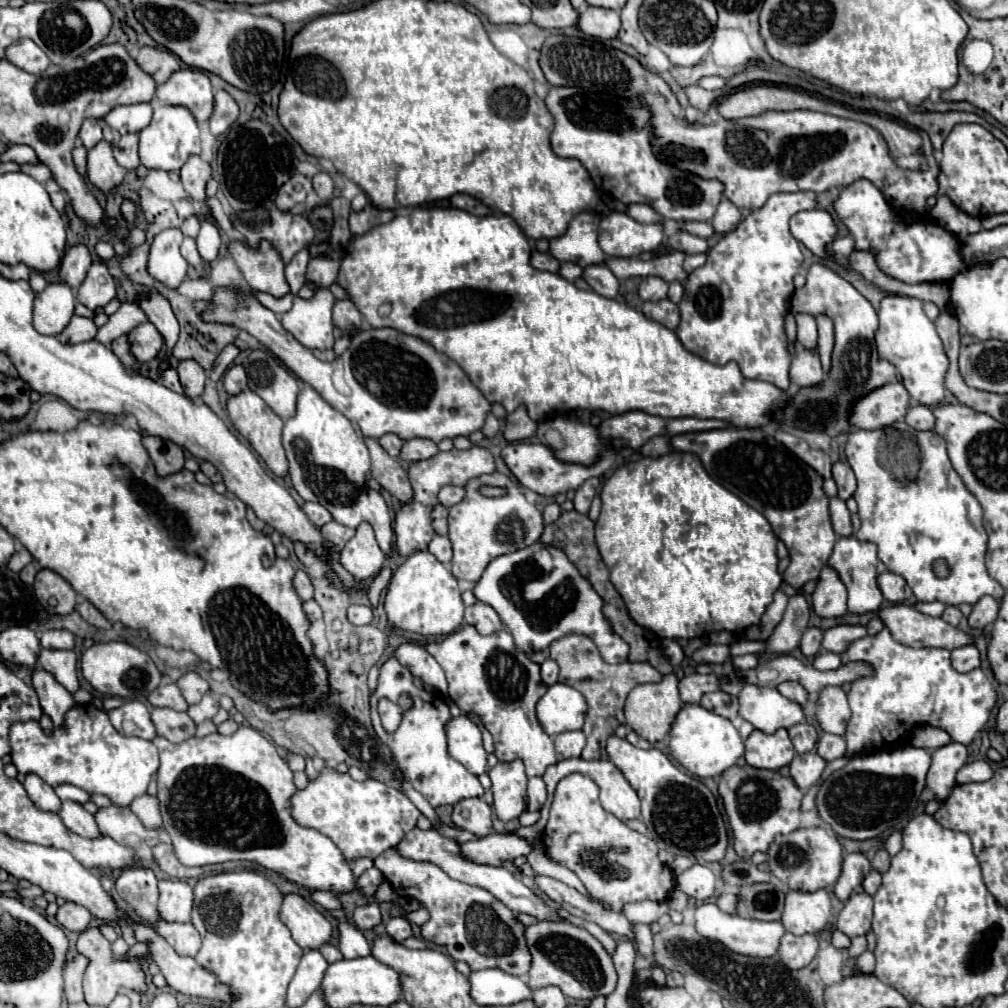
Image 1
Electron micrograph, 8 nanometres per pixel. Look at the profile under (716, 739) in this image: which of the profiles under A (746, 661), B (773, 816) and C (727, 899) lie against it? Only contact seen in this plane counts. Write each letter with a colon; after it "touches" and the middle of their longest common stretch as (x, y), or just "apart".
A: apart
B: touches (727, 769)
C: apart

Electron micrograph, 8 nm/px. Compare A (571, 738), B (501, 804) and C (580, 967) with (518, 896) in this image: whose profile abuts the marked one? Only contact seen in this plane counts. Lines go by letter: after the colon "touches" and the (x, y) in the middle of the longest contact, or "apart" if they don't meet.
A: apart
B: apart
C: touches (550, 920)

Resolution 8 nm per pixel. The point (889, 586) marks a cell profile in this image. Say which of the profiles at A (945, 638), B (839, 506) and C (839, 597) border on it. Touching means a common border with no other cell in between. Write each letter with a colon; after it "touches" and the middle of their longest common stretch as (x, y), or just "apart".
A: touches (894, 603)
B: apart
C: apart

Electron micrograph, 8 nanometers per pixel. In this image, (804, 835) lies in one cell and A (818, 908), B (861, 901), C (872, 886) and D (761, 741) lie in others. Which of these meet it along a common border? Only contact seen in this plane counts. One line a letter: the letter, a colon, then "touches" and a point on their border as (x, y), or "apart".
A: touches (822, 888)
B: apart
C: apart
D: apart

